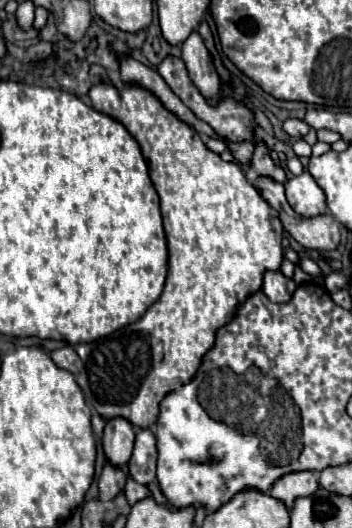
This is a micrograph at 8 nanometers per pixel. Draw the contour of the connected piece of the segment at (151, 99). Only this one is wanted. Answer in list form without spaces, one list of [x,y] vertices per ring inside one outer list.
[[[102,83],[90,89],[90,99],[96,111],[120,121],[138,141],[148,163],[150,179],[160,195],[170,257],[162,297],[136,323],[128,325],[128,339],[124,327],[112,333],[112,341],[108,335],[94,343],[74,347],[86,369],[76,377],[76,383],[84,391],[86,403],[92,405],[106,423],[122,417],[138,429],[150,429],[158,421],[160,401],[178,391],[184,381],[194,377],[204,357],[214,349],[216,333],[236,317],[242,301],[260,291],[264,273],[280,271],[284,261],[284,227],[276,209],[262,199],[242,169],[236,163],[226,163],[220,155],[208,151],[200,141],[200,135],[186,123],[178,121],[172,113],[166,113],[162,103],[152,93],[146,93],[134,85],[118,91],[114,85]]]

